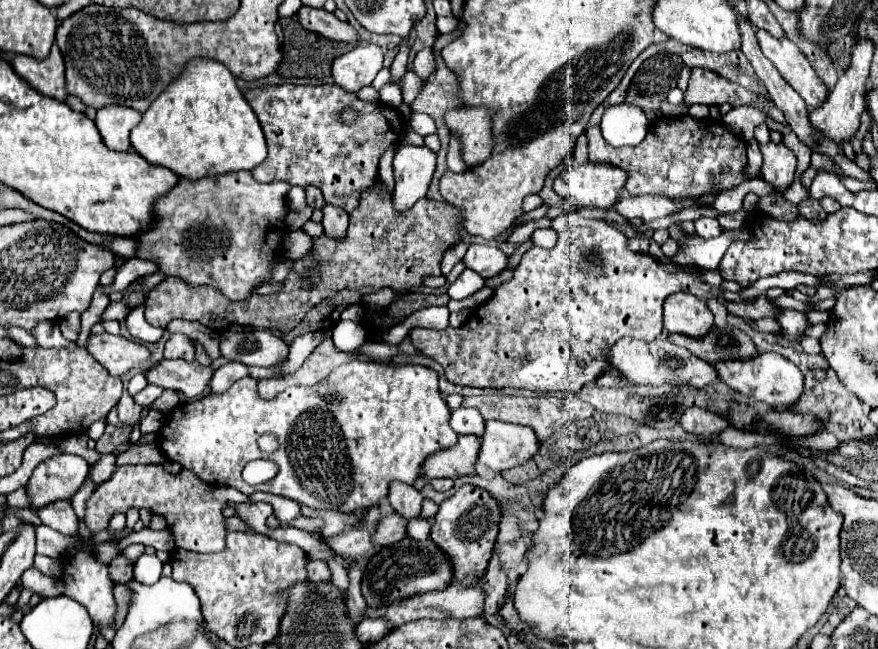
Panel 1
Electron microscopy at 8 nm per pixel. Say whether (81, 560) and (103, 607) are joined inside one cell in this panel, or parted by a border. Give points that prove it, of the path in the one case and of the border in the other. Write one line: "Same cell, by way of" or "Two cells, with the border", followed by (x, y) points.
Same cell, by way of (104, 593)

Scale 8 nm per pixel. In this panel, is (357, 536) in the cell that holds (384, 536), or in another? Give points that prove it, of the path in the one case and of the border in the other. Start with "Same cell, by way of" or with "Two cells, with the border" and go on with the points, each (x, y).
Two cells, with the border (381, 517), (380, 522), (378, 523), (377, 531), (374, 531), (373, 534), (373, 544), (381, 548)

